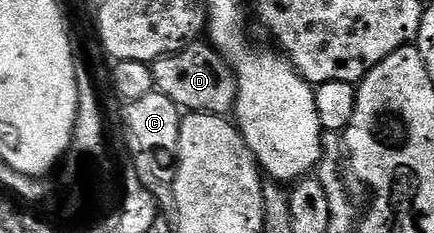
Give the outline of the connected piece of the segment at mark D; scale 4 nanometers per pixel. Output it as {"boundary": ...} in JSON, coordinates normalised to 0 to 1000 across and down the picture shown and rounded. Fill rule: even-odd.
{"boundary":[[[442,176],[415,219],[401,219],[394,236],[382,236],[359,253],[346,275],[357,352],[357,386],[389,416],[389,433],[406,442],[415,468],[431,485],[470,476],[477,494],[521,498],[539,464],[546,416],[548,352],[539,305],[532,300],[530,270],[486,197],[477,176]]]}

